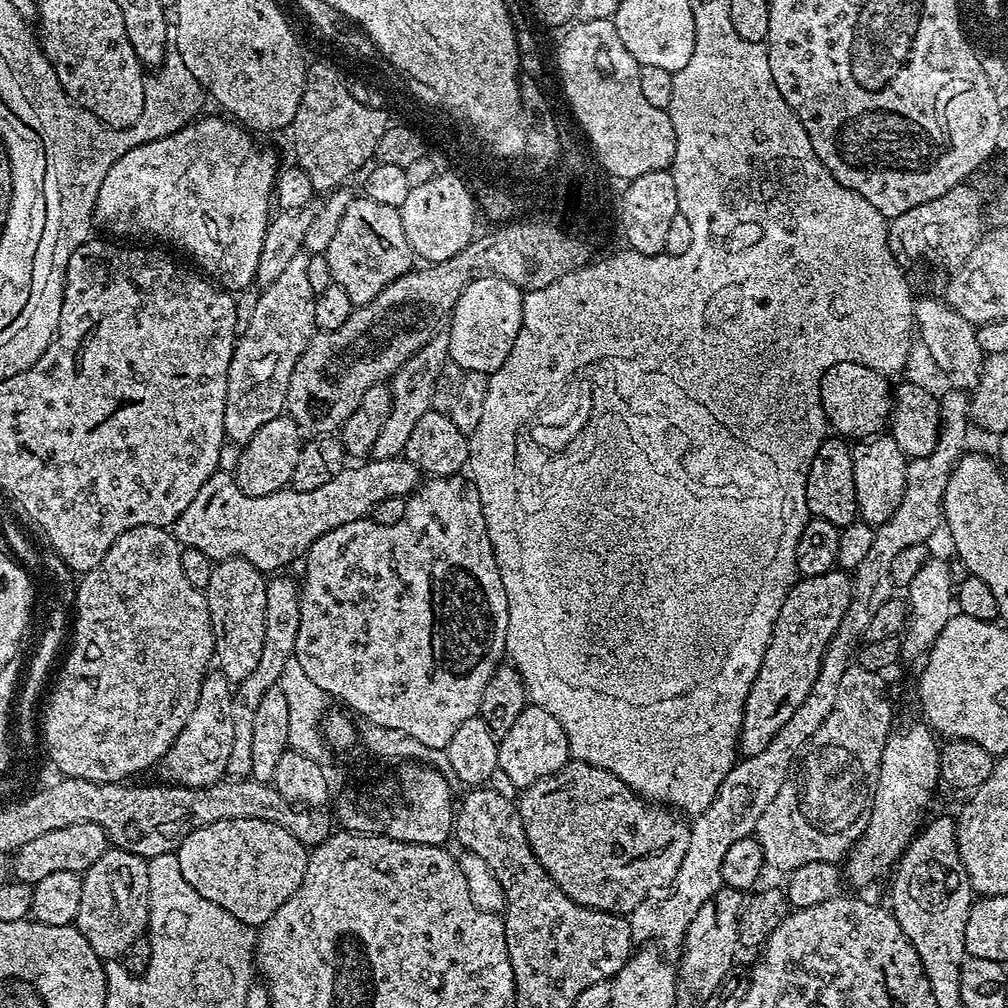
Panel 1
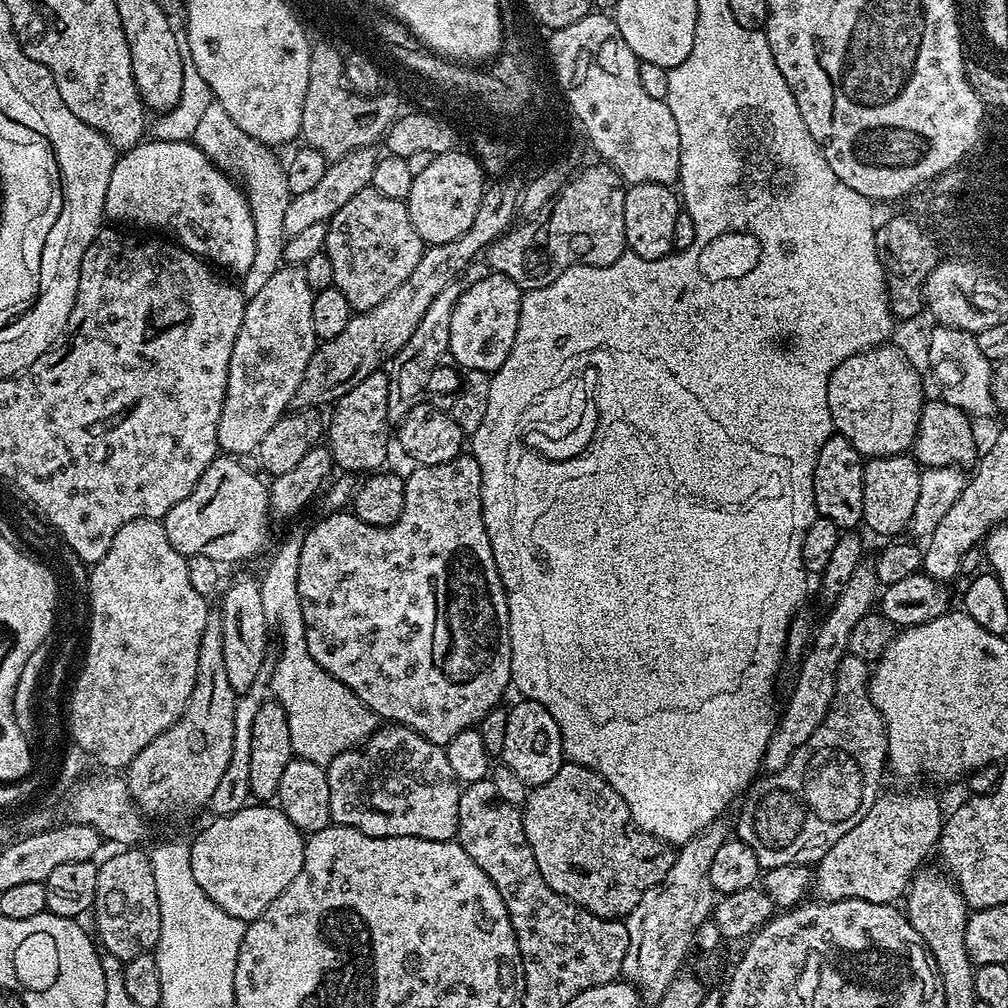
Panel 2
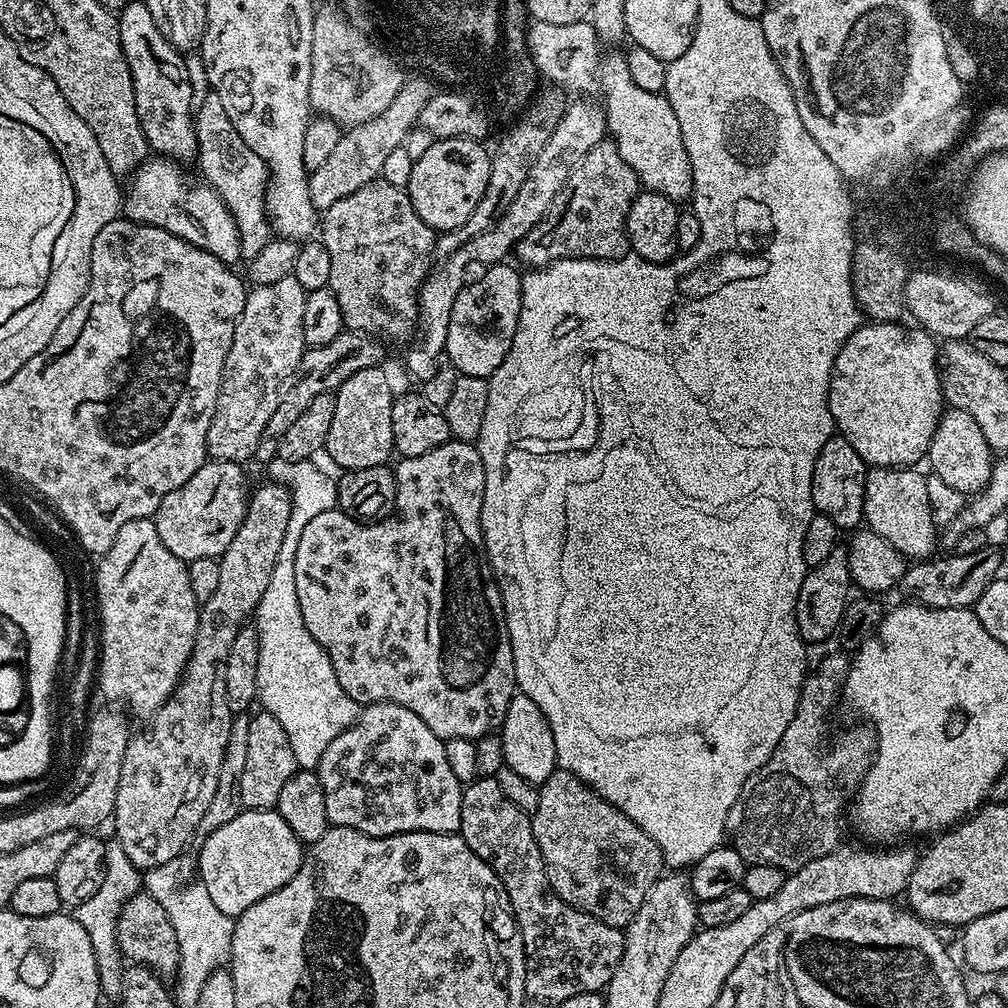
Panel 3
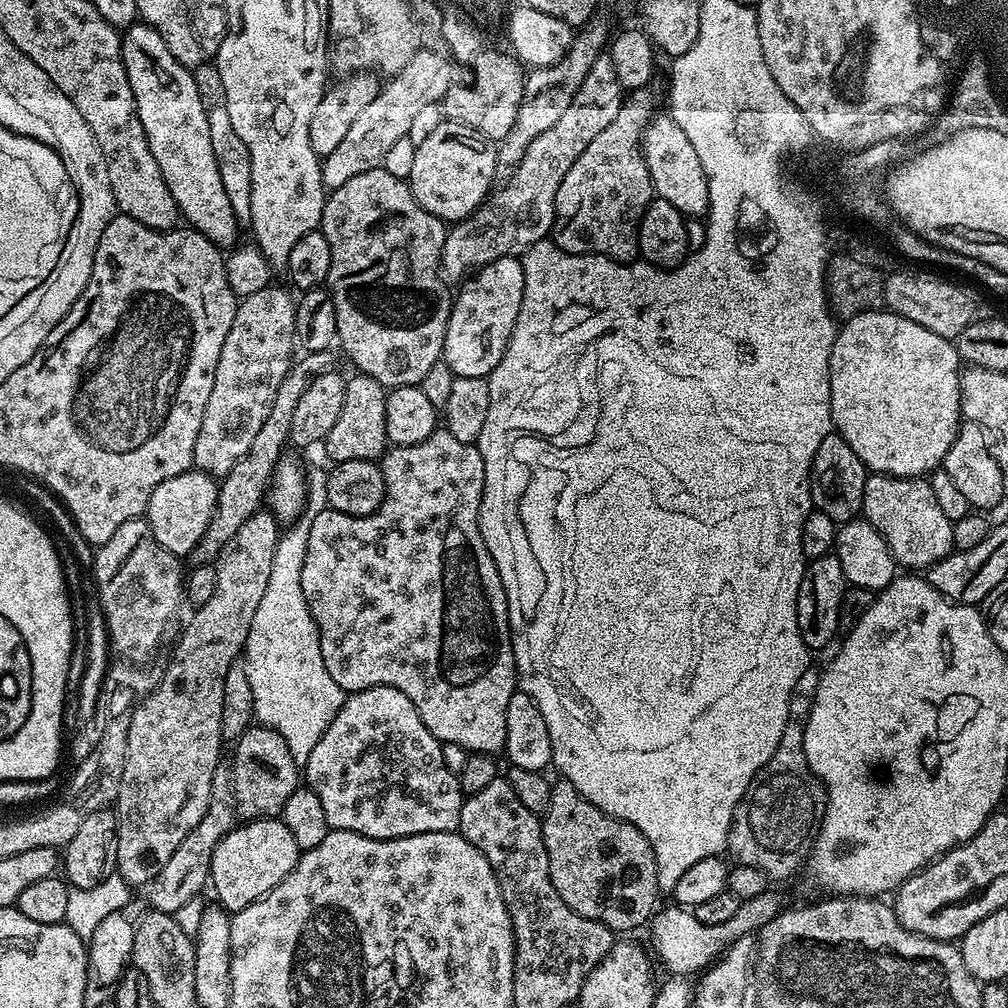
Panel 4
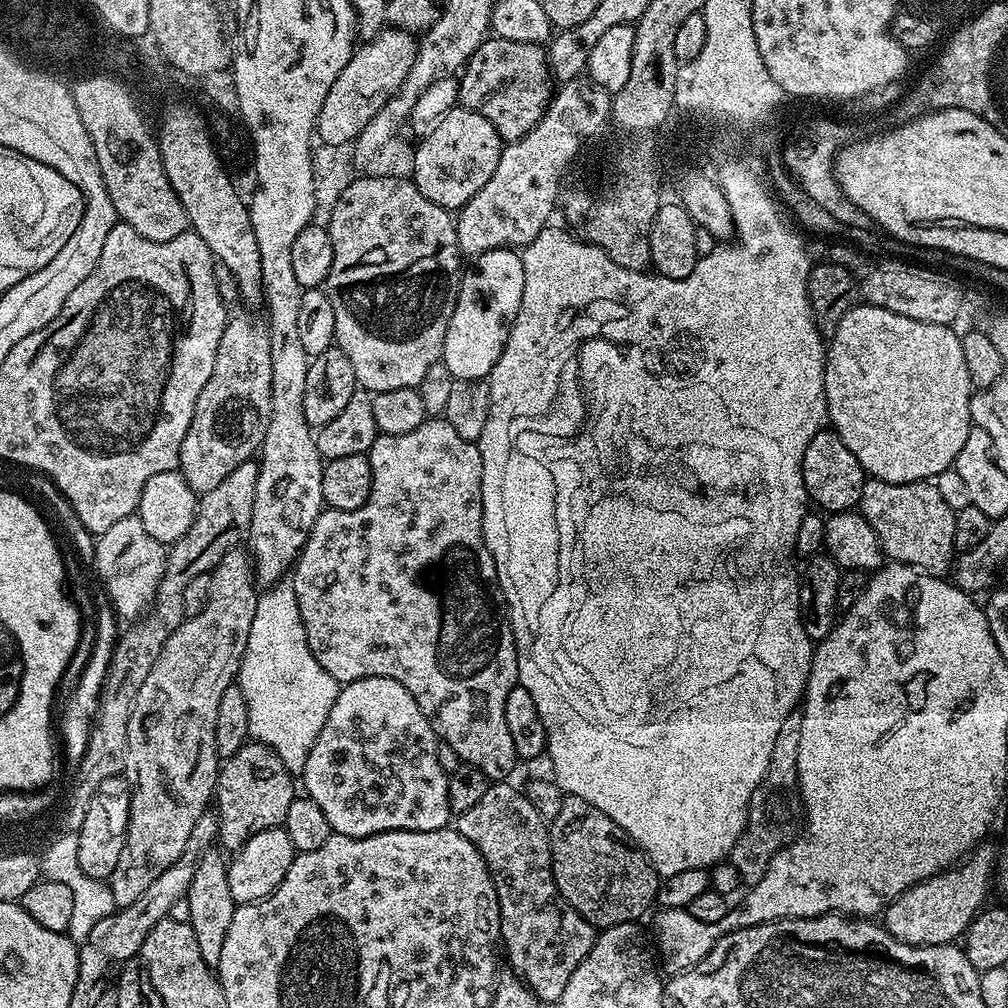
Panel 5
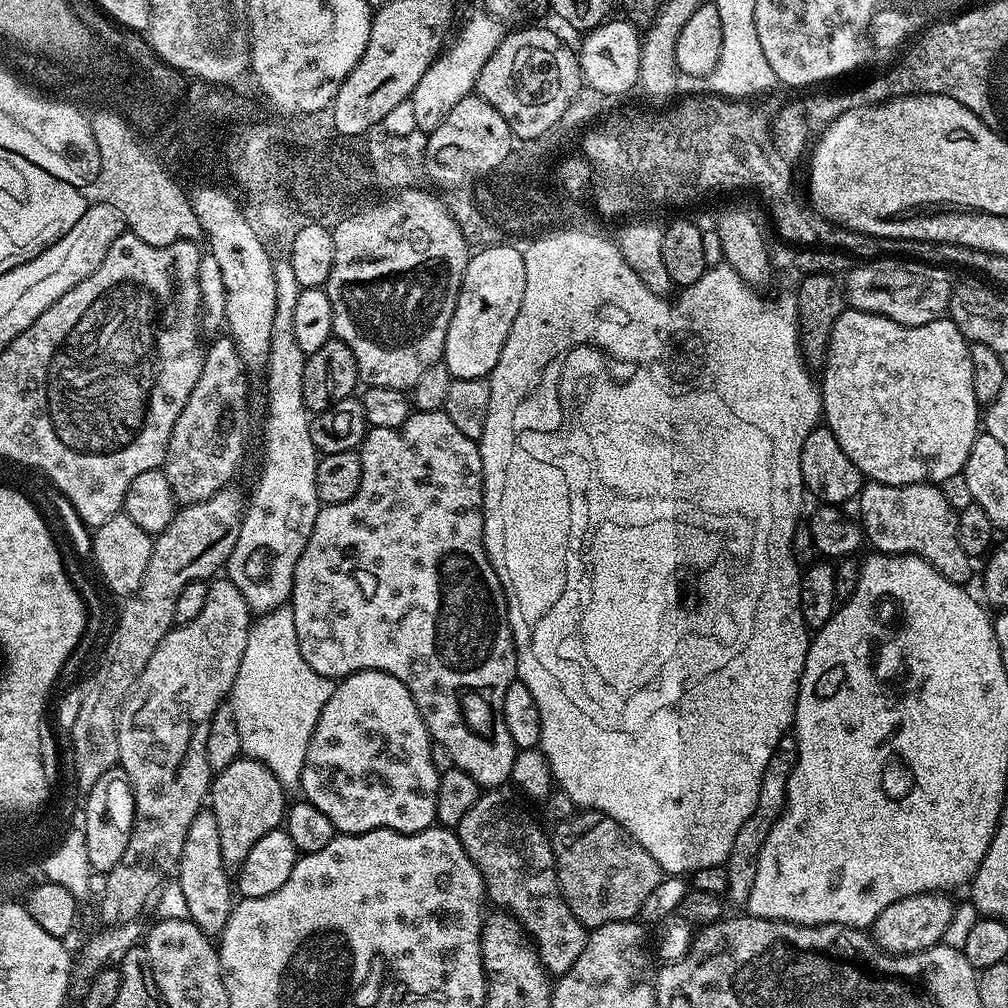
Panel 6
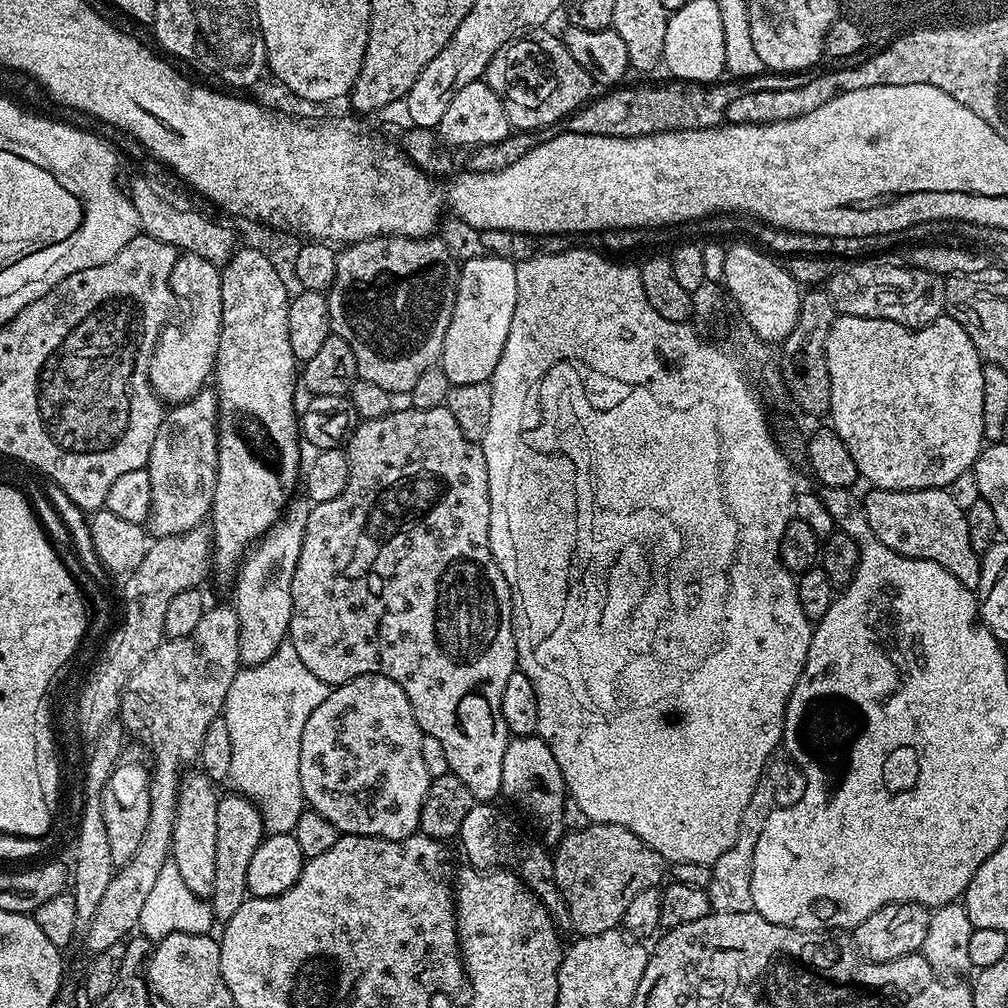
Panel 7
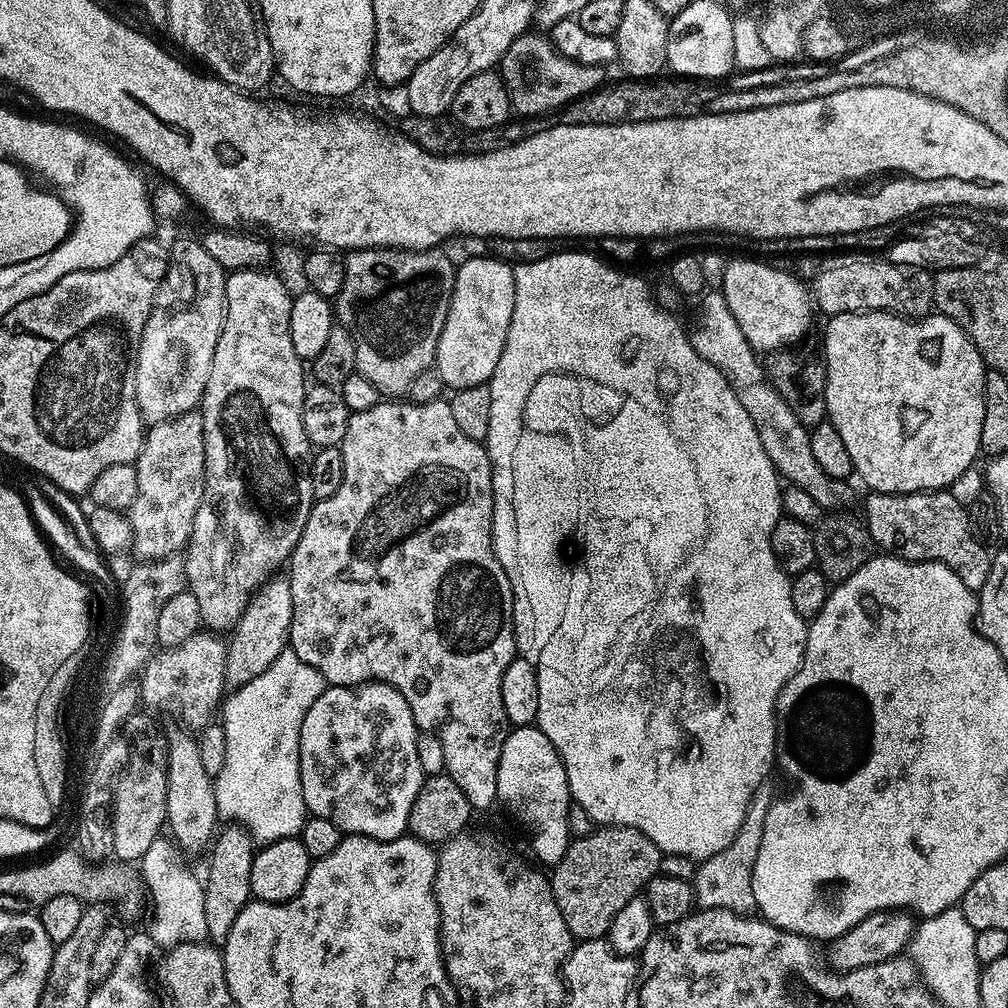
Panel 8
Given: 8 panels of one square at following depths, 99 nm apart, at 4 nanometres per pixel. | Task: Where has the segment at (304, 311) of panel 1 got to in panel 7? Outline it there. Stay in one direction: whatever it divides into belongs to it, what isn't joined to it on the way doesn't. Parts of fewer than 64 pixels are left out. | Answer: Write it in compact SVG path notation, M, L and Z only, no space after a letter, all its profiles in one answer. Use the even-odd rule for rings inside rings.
M204 386L185 404L169 407L164 414L158 434L154 434L154 446L150 446L148 477L152 512L146 527L153 537L182 534L205 523L212 511L216 471L218 470L218 402L215 391Z

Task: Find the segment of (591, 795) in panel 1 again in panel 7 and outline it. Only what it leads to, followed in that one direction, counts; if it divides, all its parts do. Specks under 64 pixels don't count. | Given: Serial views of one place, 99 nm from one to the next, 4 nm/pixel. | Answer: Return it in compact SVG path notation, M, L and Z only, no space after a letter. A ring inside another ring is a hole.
M590 822L582 830L565 831L559 844L555 845L552 865L560 897L568 907L568 920L580 936L615 929L623 921L630 901L642 894L642 890L657 887L666 876L663 856L646 846L646 842L630 830L613 824Z

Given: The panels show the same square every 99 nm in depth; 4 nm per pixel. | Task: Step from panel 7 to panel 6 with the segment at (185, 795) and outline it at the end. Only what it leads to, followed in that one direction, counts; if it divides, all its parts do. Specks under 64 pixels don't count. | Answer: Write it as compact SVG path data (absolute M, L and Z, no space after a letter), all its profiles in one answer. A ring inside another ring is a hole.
M201 810L186 830L186 842L182 842L180 863L174 873L175 883L182 886L189 911L188 919L194 921L209 938L219 937L232 913L234 884L229 869L222 862L222 845L218 843L218 818L211 810Z

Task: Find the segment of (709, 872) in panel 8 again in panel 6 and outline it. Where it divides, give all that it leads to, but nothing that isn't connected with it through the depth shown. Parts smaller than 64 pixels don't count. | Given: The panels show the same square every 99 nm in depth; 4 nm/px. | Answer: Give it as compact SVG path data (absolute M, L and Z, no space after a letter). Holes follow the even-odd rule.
M785 738L781 740L780 745L776 747L776 753L770 758L770 762L764 771L762 786L758 794L760 803L754 815L746 818L742 830L738 830L738 838L734 838L734 846L730 850L726 867L728 870L728 891L727 899L732 899L734 903L740 906L747 905L750 898L750 890L754 886L754 874L758 870L758 854L766 842L768 832L772 829L776 819L779 818L784 810L785 803L788 799L788 789L790 781L788 775L793 775L796 766L796 742L795 739Z

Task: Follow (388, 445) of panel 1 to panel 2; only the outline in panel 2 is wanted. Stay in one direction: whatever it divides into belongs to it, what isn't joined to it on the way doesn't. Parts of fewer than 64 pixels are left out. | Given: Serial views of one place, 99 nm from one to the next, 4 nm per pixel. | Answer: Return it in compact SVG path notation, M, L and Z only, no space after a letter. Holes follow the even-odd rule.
M459 283L446 286L434 302L430 302L430 310L422 314L422 322L418 322L418 330L410 334L410 342L402 346L402 350L391 361L390 380L388 386L388 418L389 421L399 422L414 410L414 406L425 399L424 387L432 380L432 371L440 364L440 359L448 352L450 342L450 318L456 305L456 299L460 297L462 288Z

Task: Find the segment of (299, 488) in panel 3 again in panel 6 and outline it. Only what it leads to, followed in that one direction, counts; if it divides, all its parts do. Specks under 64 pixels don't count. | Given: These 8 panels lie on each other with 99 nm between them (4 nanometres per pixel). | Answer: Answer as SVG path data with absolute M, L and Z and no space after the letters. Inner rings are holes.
M291 607L275 608L259 617L260 620L248 629L246 650L242 654L242 662L238 666L238 674L234 678L234 686L230 693L230 703L234 710L234 722L238 722L238 738L240 751L249 760L256 760L272 771L274 778L286 790L300 788L300 775L306 762L306 750L310 746L310 738L314 734L314 726L318 726L318 718L322 714L322 706L330 702L334 684L327 676L320 676L302 658L298 650L298 630L294 630L294 614Z

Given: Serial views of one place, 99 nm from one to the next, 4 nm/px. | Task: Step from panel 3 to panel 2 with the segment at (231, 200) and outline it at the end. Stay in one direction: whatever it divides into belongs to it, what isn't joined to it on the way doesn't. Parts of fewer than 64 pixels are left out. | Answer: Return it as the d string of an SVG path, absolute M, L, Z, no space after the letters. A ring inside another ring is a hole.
M216 101L206 106L192 135L192 142L214 162L216 168L242 183L254 220L255 236L254 261L250 262L250 270L244 272L240 278L241 292L248 299L266 286L283 261L286 208L293 197L286 179L285 165L282 160L278 160L269 145L260 146L256 140L250 138L230 114L226 113L222 104ZM259 156L260 162L257 160Z

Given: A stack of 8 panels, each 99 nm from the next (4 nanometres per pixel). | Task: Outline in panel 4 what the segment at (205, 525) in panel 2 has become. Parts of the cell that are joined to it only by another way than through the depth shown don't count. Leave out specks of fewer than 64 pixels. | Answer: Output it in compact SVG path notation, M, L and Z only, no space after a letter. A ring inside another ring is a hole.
M189 470L174 478L166 478L162 486L150 494L146 519L150 530L154 530L154 538L166 546L176 556L187 557L194 546L206 534L210 526L210 518L216 509L217 481L207 472Z

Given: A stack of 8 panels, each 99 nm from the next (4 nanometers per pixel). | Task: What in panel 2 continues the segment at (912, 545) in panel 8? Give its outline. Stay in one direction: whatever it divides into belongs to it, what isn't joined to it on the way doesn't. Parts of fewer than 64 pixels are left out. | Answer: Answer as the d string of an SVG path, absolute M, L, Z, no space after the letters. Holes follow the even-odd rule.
M911 455L874 456L865 463L862 486L863 523L884 538L896 538L912 522L914 505L918 503L918 482L922 468Z

